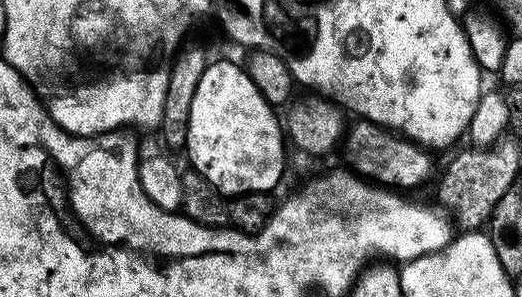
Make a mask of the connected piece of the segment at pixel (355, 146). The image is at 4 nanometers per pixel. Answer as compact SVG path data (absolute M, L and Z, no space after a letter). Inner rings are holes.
M355 120L345 130L345 147L347 146L347 162L352 171L364 180L374 180L387 188L403 186L419 186L431 174L431 158L424 147L410 141L400 140L392 134L390 129L376 126L366 120ZM399 141L399 142L398 142ZM391 158L404 158L411 162L402 166L399 162L391 162Z

